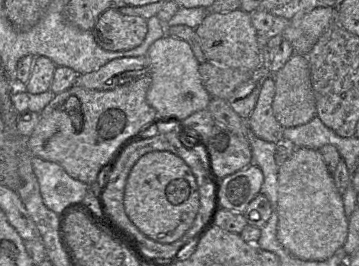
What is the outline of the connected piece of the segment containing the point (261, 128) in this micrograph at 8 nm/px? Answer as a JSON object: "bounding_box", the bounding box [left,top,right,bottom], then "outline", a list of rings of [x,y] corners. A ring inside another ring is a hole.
{"bounding_box":[247,75,284,144],"outline":[[[274,75],[262,77],[258,100],[252,113],[247,118],[247,124],[258,138],[276,144],[283,138],[284,127],[277,121],[273,113],[274,96]]]}

